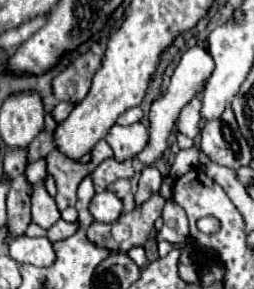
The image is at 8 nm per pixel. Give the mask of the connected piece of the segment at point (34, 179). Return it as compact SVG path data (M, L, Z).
M44 160L32 162L26 168L26 178L28 178L28 184L32 186L32 192L34 192L34 186L44 186L44 176L46 176L46 162Z

